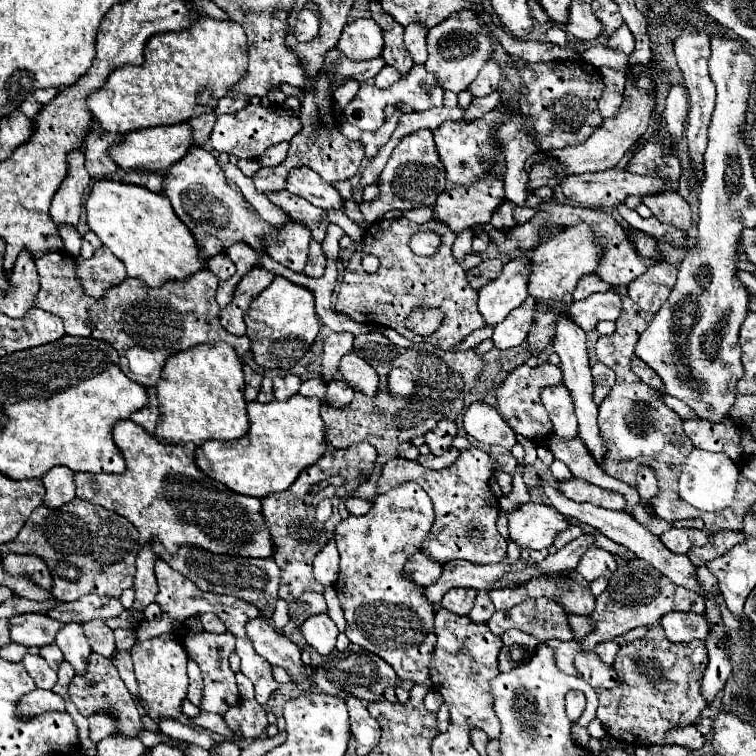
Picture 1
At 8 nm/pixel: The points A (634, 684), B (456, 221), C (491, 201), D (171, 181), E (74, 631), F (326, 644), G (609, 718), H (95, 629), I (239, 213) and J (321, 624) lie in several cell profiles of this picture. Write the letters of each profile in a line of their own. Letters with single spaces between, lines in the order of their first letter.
A G
B C
D I
E
F J
H

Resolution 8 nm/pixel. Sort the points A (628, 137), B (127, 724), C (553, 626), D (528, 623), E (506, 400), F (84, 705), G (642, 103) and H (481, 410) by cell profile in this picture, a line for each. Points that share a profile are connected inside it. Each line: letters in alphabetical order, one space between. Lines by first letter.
A G
B F
C D
E
H

